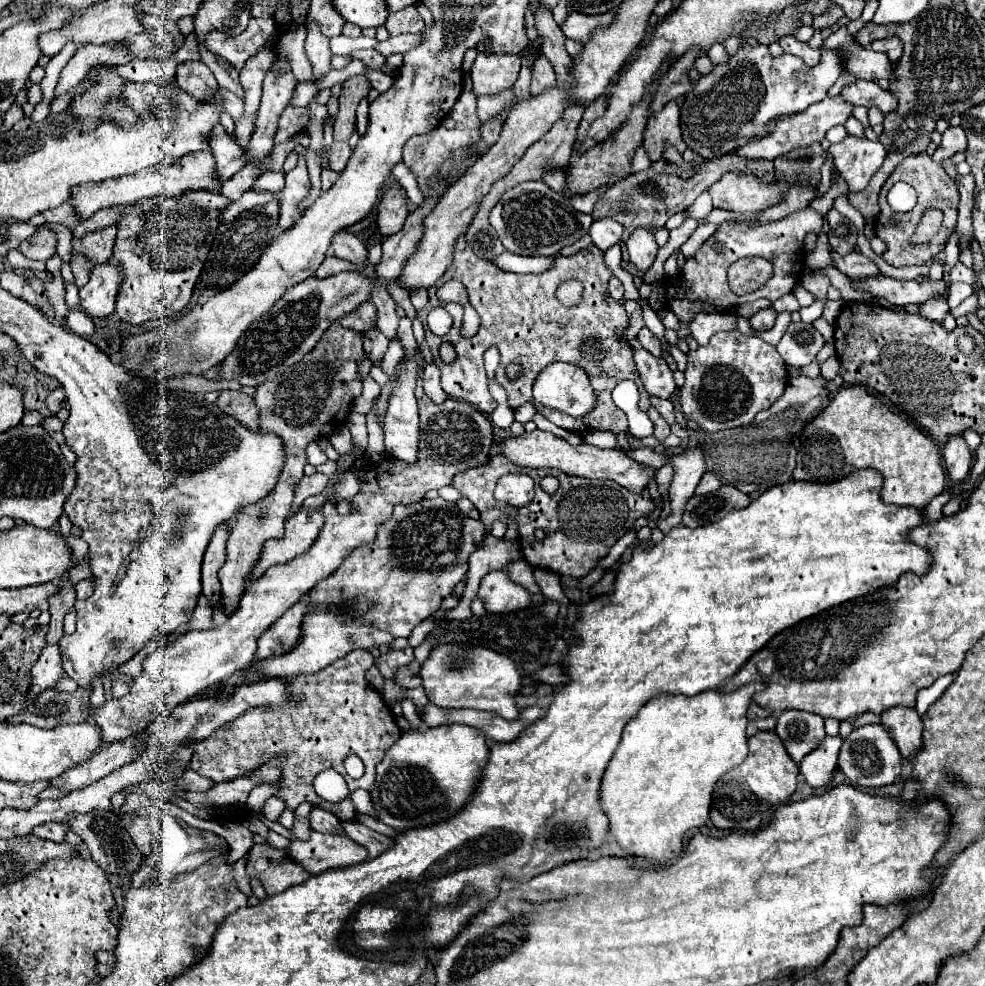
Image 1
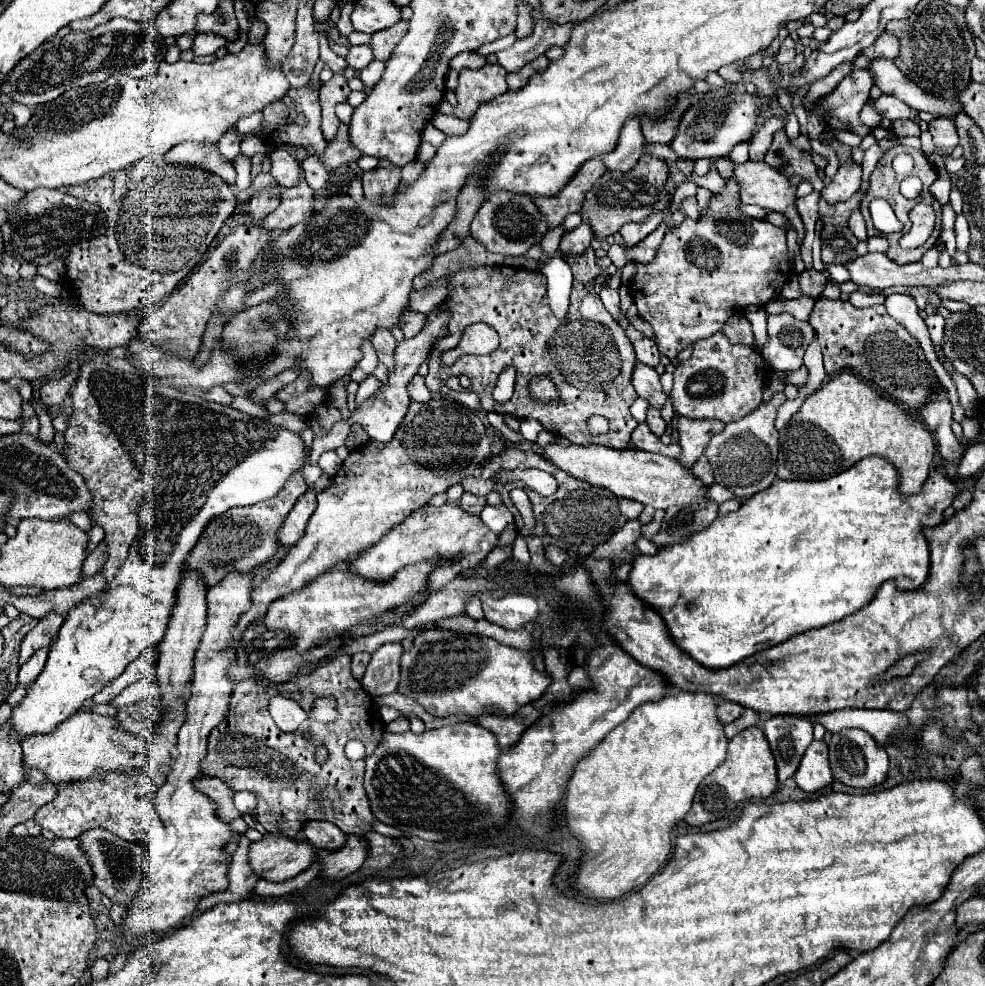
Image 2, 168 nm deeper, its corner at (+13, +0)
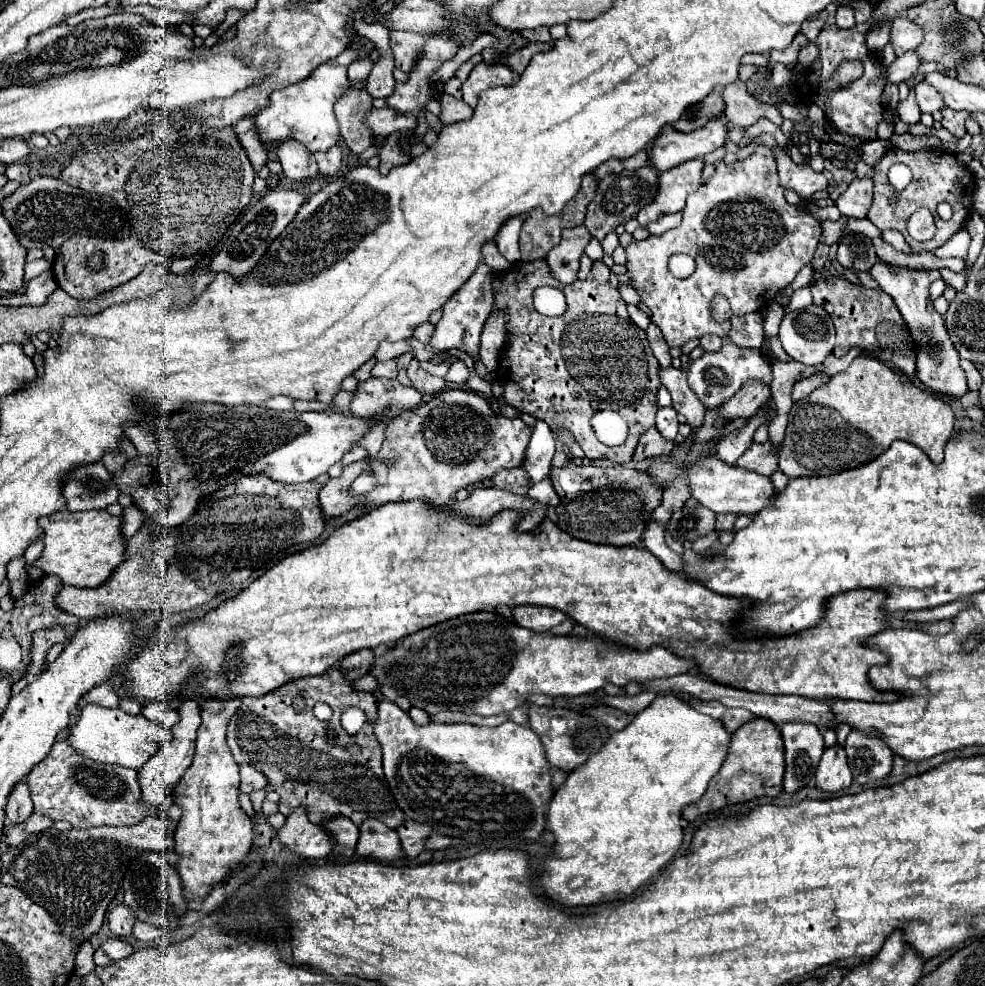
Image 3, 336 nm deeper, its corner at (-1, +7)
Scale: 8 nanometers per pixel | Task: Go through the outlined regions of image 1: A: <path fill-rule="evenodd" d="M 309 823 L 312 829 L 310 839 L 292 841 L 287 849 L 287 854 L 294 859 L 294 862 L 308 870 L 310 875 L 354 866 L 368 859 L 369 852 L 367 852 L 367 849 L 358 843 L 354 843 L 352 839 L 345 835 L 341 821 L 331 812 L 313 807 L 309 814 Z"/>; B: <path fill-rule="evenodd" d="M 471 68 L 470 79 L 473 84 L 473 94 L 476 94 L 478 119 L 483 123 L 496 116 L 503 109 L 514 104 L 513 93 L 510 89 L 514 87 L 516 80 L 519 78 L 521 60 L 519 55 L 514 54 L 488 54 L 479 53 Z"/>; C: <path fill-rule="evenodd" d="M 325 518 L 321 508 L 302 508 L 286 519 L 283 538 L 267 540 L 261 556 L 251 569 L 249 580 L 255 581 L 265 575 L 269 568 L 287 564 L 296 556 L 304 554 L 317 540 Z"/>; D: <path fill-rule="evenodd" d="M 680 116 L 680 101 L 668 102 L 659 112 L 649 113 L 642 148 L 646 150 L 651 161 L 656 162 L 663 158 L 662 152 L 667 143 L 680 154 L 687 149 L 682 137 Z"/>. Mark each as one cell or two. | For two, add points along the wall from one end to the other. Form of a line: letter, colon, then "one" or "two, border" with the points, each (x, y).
A: two, border (312, 831), (317, 830), (322, 833), (344, 835)
B: two, border (509, 90), (492, 95), (484, 94), (478, 98)
C: one
D: one

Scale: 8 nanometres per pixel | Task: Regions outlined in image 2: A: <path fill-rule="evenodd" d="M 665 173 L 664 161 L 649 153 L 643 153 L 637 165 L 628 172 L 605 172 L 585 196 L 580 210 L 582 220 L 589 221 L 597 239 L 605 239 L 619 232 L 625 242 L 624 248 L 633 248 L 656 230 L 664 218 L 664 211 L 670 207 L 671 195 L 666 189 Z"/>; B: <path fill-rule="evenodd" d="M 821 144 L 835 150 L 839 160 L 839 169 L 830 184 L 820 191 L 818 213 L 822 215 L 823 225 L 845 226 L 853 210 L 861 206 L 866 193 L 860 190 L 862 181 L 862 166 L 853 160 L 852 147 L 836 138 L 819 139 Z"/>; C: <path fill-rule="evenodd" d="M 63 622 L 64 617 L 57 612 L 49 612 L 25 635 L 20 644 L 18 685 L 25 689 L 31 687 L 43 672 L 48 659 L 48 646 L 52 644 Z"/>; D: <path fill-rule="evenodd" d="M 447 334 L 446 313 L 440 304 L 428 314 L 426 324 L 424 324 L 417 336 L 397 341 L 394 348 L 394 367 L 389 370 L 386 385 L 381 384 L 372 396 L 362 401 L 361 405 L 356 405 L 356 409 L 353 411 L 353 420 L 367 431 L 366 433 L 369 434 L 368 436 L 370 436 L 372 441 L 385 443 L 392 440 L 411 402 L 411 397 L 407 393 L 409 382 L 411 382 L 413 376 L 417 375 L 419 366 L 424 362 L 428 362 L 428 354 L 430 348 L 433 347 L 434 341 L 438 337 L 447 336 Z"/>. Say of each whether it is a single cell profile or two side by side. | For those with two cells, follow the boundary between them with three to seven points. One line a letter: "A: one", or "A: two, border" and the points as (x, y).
A: two, border (663, 211), (652, 213), (641, 221), (629, 221), (619, 231)
B: two, border (859, 190), (851, 197), (834, 203), (823, 196), (820, 197)
C: two, border (47, 648), (40, 647), (20, 664)
D: one

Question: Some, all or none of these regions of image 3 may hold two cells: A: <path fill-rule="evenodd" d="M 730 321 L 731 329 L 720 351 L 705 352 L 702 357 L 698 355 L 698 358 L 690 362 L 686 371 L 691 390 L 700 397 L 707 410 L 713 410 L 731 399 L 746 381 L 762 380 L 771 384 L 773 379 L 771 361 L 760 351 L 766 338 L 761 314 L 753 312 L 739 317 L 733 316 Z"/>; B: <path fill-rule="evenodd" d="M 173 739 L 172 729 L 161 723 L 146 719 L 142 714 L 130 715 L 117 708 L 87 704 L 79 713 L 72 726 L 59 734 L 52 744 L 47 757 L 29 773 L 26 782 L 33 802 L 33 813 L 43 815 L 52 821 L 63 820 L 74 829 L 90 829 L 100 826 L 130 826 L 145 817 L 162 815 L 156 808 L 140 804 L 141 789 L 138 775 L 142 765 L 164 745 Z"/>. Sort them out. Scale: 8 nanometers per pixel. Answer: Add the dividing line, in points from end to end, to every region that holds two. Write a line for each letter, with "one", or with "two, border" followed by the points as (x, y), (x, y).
A: two, border (727, 339), (736, 346), (759, 350)
B: two, border (72, 726), (67, 739), (79, 752), (93, 760), (129, 766), (138, 771)

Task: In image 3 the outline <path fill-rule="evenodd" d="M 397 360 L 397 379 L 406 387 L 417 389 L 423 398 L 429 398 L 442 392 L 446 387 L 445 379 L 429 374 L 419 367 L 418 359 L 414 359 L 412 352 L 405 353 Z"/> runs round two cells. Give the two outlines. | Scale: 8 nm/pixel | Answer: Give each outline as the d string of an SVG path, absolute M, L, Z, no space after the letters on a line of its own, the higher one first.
M412 352L405 353L399 356L399 358L396 358L398 367L398 375L396 378L400 381L402 385L406 387L412 386L412 383L407 376L407 368L410 365L412 359L413 359Z
M412 359L407 368L407 376L412 383L412 388L417 389L423 398L429 398L442 392L446 387L445 379L429 374L419 367L418 359Z

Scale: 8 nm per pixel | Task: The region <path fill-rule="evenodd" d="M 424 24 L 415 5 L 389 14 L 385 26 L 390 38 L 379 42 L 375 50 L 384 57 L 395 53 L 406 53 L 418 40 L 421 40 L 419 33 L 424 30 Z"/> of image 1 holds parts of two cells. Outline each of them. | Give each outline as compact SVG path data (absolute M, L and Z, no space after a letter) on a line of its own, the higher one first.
M410 5L389 14L385 26L389 36L398 36L399 34L419 34L424 30L424 24L415 5Z
M399 34L390 36L387 40L379 42L375 50L379 55L387 57L395 53L406 53L412 48L418 40L421 40L419 34Z

